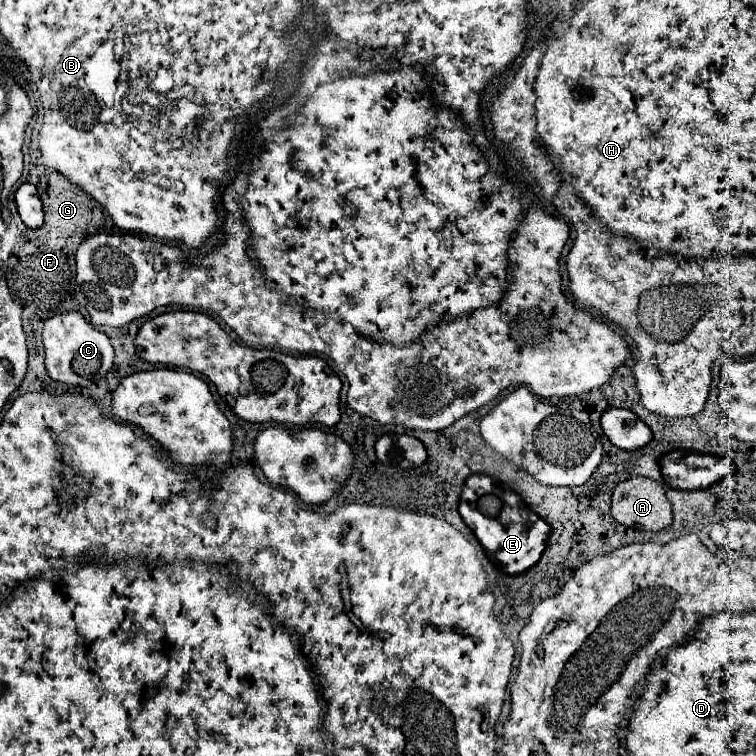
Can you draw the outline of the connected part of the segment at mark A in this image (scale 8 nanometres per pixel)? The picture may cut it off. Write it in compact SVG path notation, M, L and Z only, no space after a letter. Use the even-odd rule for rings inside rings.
M630 478L614 488L612 518L626 528L662 530L672 524L672 506L662 484L650 478Z

